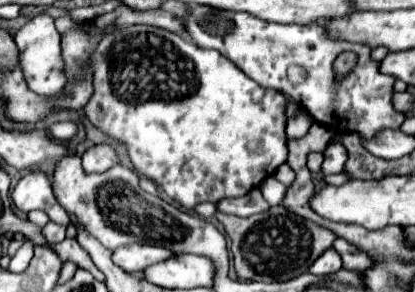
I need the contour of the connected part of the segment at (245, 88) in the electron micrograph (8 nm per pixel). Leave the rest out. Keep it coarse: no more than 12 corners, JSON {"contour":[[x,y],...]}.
{"contour":[[129,25],[89,123],[185,209],[287,161],[285,95]]}

